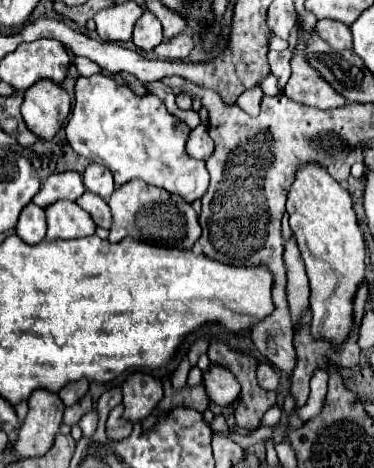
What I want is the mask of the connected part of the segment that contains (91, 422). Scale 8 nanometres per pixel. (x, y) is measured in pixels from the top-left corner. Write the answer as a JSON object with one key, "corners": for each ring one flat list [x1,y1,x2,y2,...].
{"corners":[[89,411,87,415,83,415,79,427,83,429,85,437,91,437,97,431,97,411]]}

